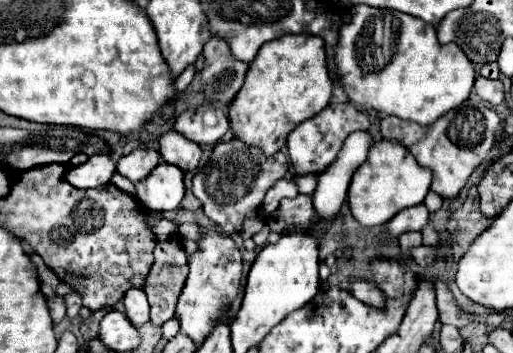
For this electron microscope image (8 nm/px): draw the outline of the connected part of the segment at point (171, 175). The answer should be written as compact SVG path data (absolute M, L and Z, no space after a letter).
M161 163L149 173L149 177L139 181L135 189L139 203L143 203L149 211L163 213L177 209L185 195L183 171L175 165Z

